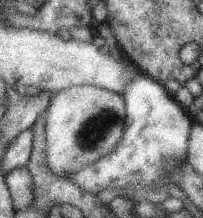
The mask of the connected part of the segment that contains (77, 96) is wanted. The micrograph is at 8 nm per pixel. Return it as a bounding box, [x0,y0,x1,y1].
[45,85,125,179]

